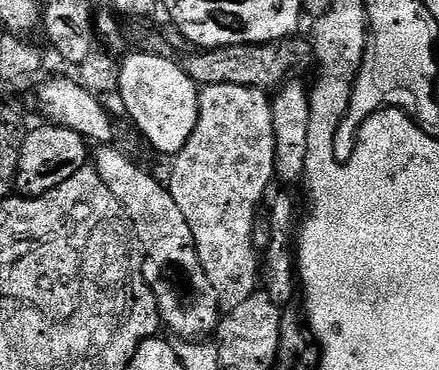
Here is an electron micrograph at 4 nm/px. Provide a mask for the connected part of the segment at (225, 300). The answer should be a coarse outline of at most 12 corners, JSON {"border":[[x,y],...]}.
{"border":[[200,90],[166,178],[220,301],[258,290],[269,95]]}

